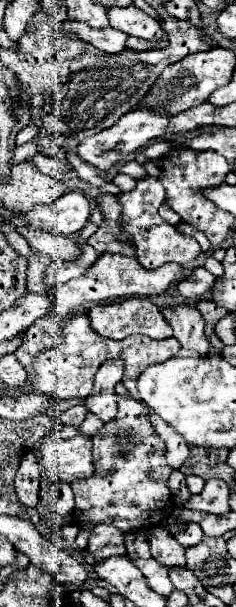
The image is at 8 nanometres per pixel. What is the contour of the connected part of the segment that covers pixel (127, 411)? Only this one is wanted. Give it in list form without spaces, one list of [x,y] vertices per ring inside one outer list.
[[[130,395],[118,397],[117,404],[120,407],[118,415],[92,437],[94,475],[70,483],[76,495],[74,513],[80,526],[61,527],[64,541],[74,542],[81,529],[90,529],[98,523],[116,525],[122,531],[154,527],[174,509],[172,493],[166,485],[174,469],[164,459],[166,445],[154,433],[146,405],[142,405]]]

